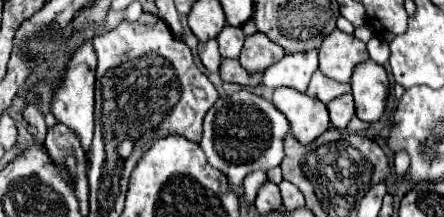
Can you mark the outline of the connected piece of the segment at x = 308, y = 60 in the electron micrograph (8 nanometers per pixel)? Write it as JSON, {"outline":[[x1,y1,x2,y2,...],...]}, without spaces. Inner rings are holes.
{"outline":[[308,51,308,53,294,53,294,55,284,55,276,65,268,67,264,71,264,85,270,89,276,87,292,87,300,93,306,91,310,77,318,69,318,53]]}

